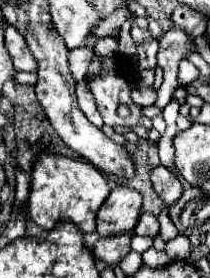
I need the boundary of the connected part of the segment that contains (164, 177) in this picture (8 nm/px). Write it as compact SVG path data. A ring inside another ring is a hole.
M162 165L152 169L150 179L152 179L152 185L154 185L158 199L162 199L166 207L174 205L174 201L178 201L178 197L182 195L182 183Z

